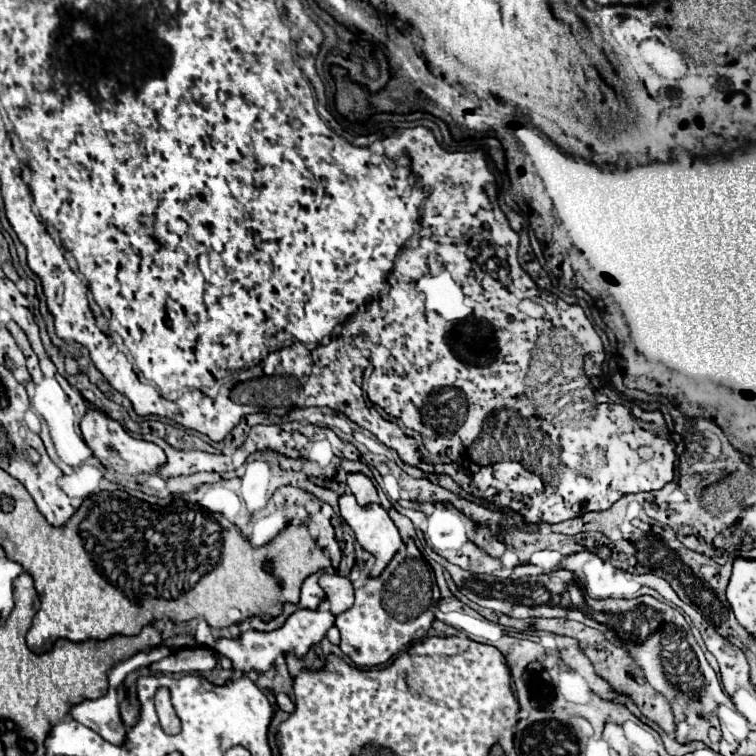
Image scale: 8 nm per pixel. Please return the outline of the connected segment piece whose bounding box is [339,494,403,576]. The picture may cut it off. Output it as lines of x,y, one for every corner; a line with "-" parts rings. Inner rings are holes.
353,494
339,496
339,512
353,528
357,542
377,558
371,576
379,576
403,544
397,526
381,504
361,508

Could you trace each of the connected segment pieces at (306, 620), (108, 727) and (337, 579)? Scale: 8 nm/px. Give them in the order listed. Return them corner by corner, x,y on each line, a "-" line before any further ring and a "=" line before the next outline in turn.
301,608
297,612
293,612
285,624
273,632
257,632
257,630
247,630
243,634
239,634
237,638
219,638
217,644
215,644
215,652
221,654
221,656
227,656
231,658
233,662
233,674
239,676
239,674
245,674
245,672
267,672
275,658
279,654
289,654
293,652
297,658
305,656
307,650
317,644
325,634
327,630
333,626
335,622
335,616
329,612
329,610
307,610
307,608
=
109,688
103,698
83,700
71,708
71,718
83,726
89,726
111,744
125,744
125,724
119,714
119,694
=
321,574
319,584
325,590
327,600
331,604
331,612
335,616
351,608
351,604
353,604
353,584
351,584
349,578
337,576
337,574

